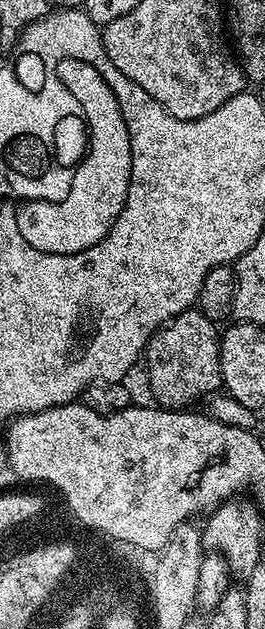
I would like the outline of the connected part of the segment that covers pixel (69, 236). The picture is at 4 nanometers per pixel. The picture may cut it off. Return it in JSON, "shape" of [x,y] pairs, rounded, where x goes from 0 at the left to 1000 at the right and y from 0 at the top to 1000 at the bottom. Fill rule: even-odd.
{"shape":[[[234,94],[215,107],[226,130],[257,141],[257,149],[294,159],[294,172],[340,184],[340,197],[355,197],[355,242],[325,242],[309,256],[294,254],[279,280],[264,280],[264,293],[204,293],[204,312],[234,312],[234,318],[185,318],[189,312],[155,313],[147,320],[98,318],[79,323],[87,340],[60,347],[64,364],[113,382],[113,388],[143,388],[143,394],[174,394],[174,401],[279,401],[279,394],[325,394],[325,388],[355,388],[400,362],[415,362],[415,350],[445,343],[445,331],[460,331],[460,312],[475,312],[475,273],[491,273],[491,235],[475,235],[475,205],[460,184],[445,184],[453,162],[400,146],[400,134],[370,127],[358,114],[325,108],[313,95]]]}

